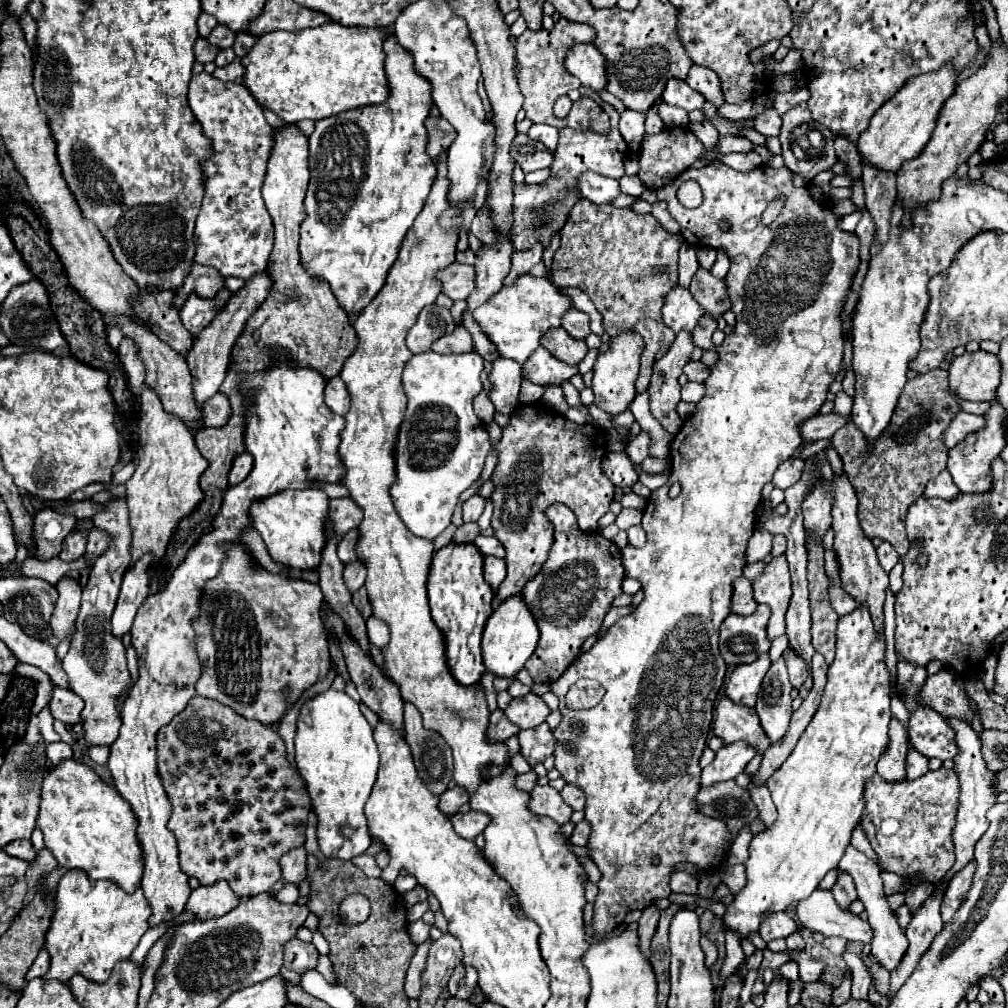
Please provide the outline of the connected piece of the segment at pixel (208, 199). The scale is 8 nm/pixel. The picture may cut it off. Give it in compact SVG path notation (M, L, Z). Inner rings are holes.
M206 71L192 75L188 103L206 135L214 141L214 155L202 167L206 189L194 231L196 263L214 267L224 277L248 281L266 269L274 243L272 219L260 195L264 171L274 149L274 129L244 85L220 81Z

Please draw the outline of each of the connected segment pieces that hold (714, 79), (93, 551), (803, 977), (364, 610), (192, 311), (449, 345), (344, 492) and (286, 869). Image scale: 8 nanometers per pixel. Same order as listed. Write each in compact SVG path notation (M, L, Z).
M694 65L686 77L686 83L696 89L698 93L702 93L706 97L708 103L712 103L714 107L720 107L726 103L724 95L722 95L722 87L718 83L718 75L706 67Z
M94 527L94 531L90 531L90 535L88 535L86 553L92 555L92 557L98 557L98 555L102 555L106 551L108 545L110 545L110 537L106 535L106 531Z
M786 949L784 951L788 957L796 959L798 967L800 967L800 981L808 983L808 981L816 981L820 979L820 973L824 971L824 963L818 959L812 959L806 951L800 949Z
M362 586L358 591L352 594L352 602L365 620L372 615L372 608L368 601L368 595L365 586Z
M190 295L186 303L180 309L180 319L186 325L186 329L196 337L202 333L202 329L208 327L208 323L218 315L218 299L198 299L198 295Z
M458 325L450 335L444 335L442 339L434 341L432 351L442 353L442 355L472 351L472 337L470 337L470 333L462 325Z
M311 483L312 487L320 487L330 499L349 497L349 491L344 485L334 483Z
M296 847L294 851L282 855L280 867L282 867L282 879L286 883L300 883L306 877L306 849Z

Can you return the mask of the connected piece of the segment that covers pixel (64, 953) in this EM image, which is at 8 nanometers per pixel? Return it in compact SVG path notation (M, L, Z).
M78 869L62 875L54 903L54 915L46 933L46 951L50 953L52 965L44 979L68 983L74 973L82 973L86 979L104 983L114 963L128 959L148 929L150 905L140 887L134 893L126 893L114 881L92 881Z

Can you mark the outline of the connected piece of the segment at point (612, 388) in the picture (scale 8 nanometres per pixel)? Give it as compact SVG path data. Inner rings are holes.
M624 333L624 335L614 337L610 347L598 355L596 365L594 365L594 383L592 383L596 407L600 407L602 411L606 411L610 415L618 415L630 407L630 403L636 397L634 381L636 381L638 369L640 369L642 345L644 345L644 341L638 335Z

